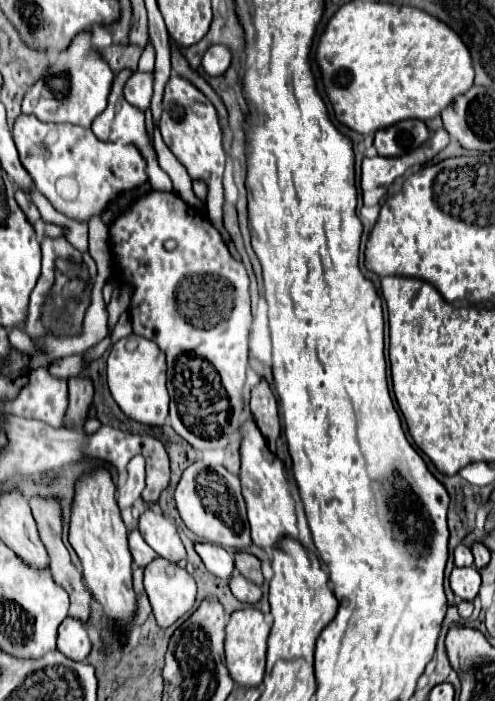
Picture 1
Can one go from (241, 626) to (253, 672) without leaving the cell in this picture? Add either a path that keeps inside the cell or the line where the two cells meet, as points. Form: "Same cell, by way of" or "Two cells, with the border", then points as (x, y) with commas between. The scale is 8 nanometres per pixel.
Same cell, by way of (249, 649)

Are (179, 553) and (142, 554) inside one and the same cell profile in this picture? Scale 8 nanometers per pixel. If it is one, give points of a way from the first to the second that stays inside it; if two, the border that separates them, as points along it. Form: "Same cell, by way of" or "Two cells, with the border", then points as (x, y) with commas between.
Two cells, with the border (138, 527), (145, 542), (158, 555)

